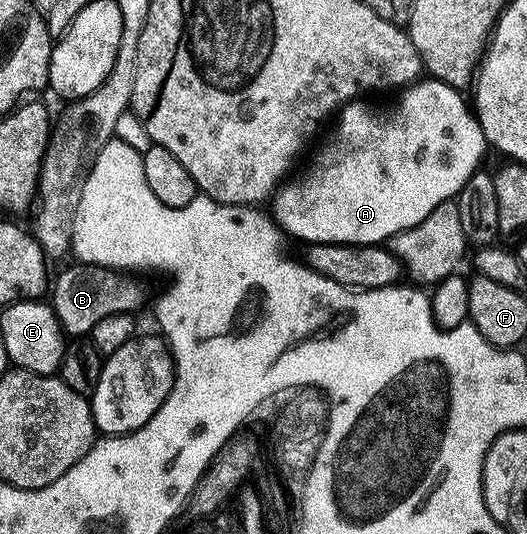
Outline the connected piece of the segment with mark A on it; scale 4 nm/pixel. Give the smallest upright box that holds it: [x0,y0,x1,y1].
[274,80,490,246]

